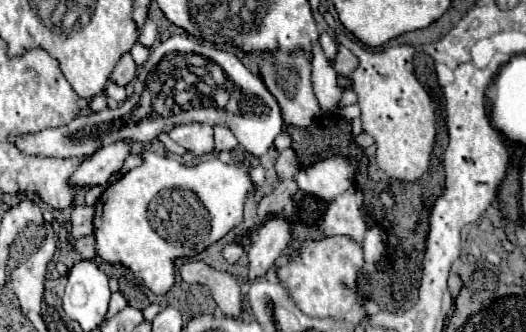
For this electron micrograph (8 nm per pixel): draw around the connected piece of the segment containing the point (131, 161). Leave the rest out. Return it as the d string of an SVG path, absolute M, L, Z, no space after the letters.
M128 155L128 157L126 157L126 161L124 161L124 165L122 165L116 173L112 173L112 177L110 177L108 185L110 185L110 183L114 183L114 181L118 181L122 175L126 175L130 169L138 167L140 163L142 163L142 157L140 157L140 155Z

